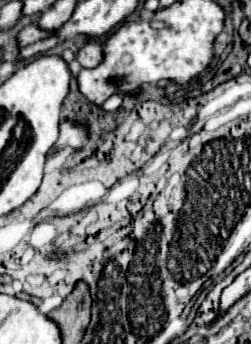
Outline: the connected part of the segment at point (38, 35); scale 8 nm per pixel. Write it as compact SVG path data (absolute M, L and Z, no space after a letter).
M27 25L27 27L23 27L23 29L17 33L17 45L19 45L19 47L25 47L25 45L31 45L31 43L43 39L43 37L49 37L49 35L51 35L51 33L41 31L41 29L35 27L35 25Z

